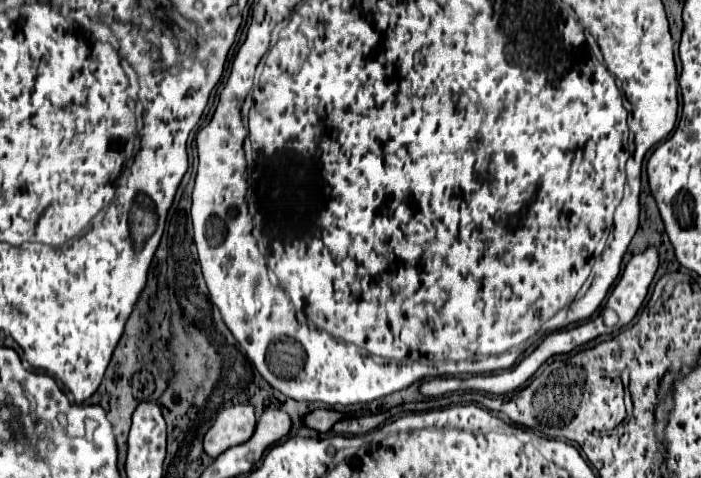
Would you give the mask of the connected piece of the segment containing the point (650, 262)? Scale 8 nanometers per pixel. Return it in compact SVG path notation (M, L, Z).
M649 245L643 253L635 253L625 265L623 273L617 279L605 307L613 309L619 317L617 329L627 325L639 311L649 285L659 267L659 251L655 245Z

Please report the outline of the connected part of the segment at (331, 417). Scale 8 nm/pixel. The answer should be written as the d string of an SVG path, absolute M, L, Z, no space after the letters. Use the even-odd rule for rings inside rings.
M315 409L315 411L309 411L305 417L303 417L303 425L309 427L309 429L315 429L319 433L327 433L339 419L343 419L345 415L343 413L337 413L337 411L329 411L329 409Z

